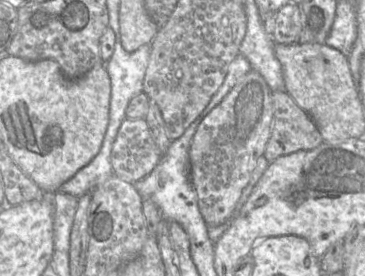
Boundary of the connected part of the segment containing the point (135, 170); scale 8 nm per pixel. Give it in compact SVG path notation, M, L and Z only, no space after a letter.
M125 118L112 145L110 162L114 174L134 183L146 177L161 156L145 118Z

